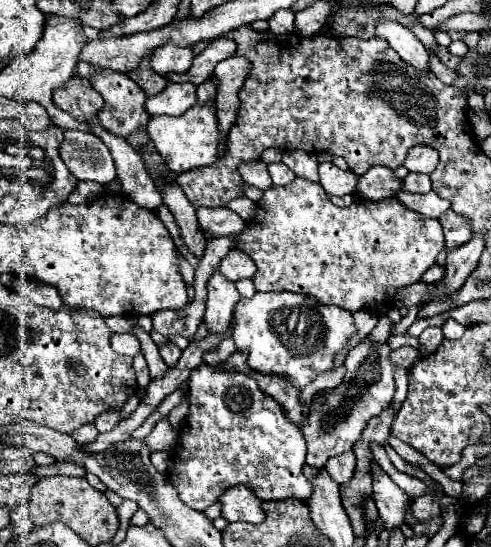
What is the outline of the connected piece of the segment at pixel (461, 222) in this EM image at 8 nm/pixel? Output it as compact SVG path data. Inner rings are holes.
M453 209L443 213L443 217L439 221L445 231L447 249L463 245L467 239L471 239L471 221L467 221L465 217L459 217L459 213L453 213Z

